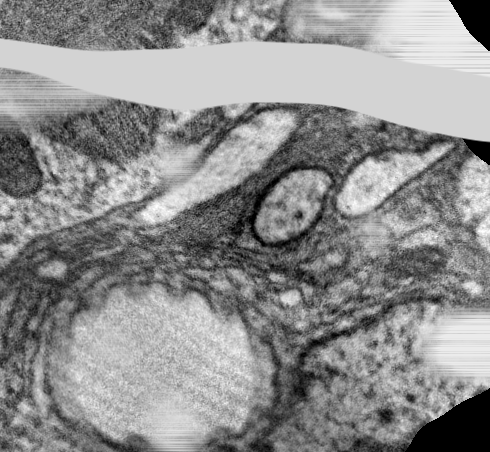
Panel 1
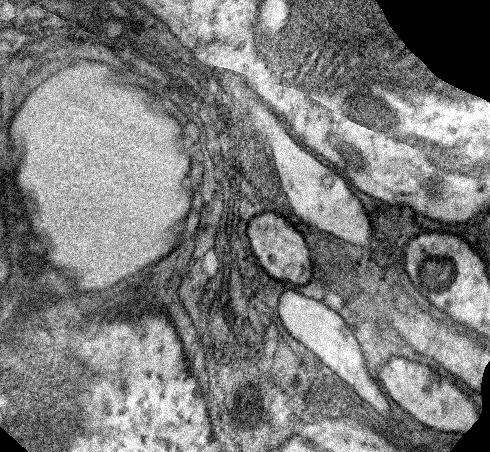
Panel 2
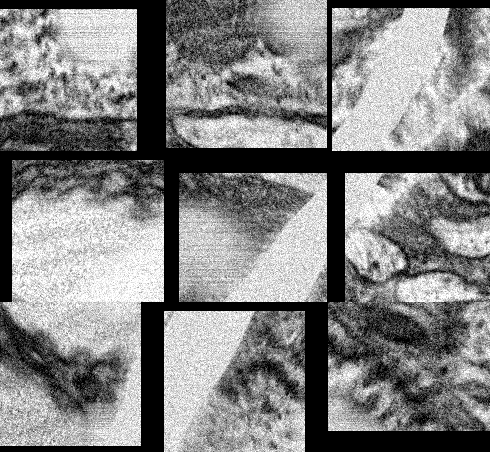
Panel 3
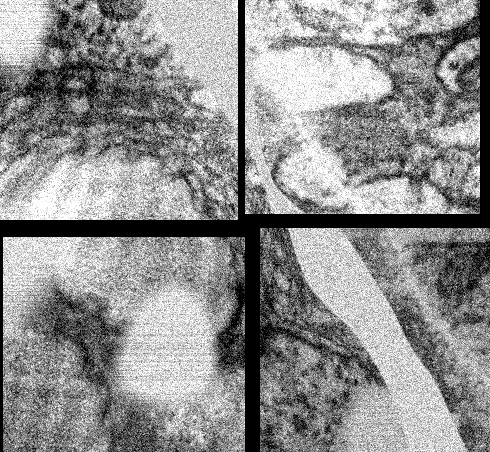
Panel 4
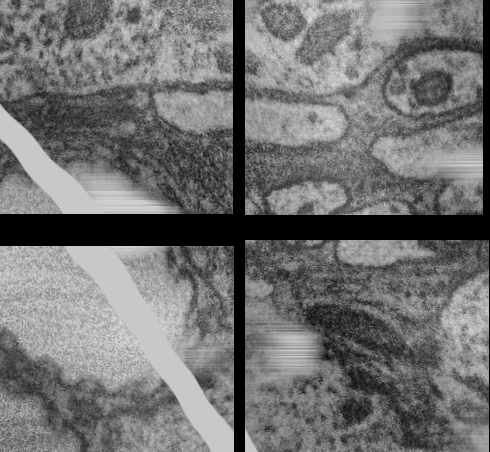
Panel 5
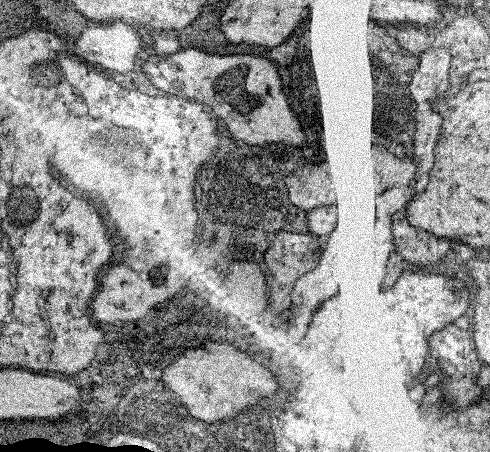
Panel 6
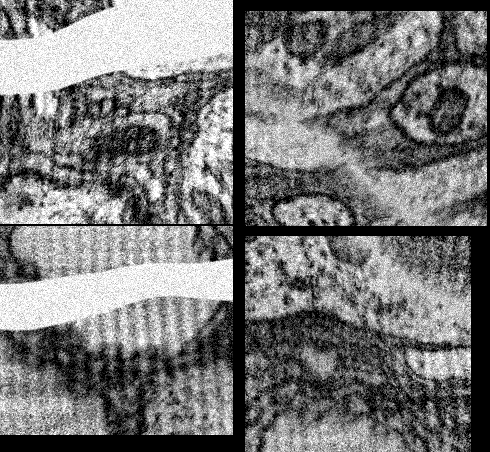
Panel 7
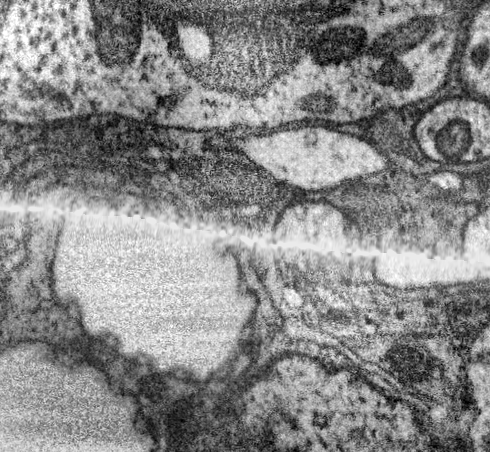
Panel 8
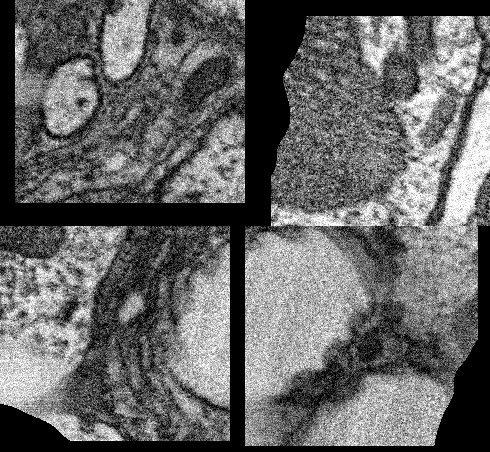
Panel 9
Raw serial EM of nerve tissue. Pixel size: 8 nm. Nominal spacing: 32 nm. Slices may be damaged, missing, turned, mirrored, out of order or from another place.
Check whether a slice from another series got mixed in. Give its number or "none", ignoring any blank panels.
6

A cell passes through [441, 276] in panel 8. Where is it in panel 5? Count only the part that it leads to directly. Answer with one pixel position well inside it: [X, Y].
[382, 246]

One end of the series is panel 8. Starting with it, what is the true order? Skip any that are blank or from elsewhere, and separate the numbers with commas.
8, 2, 4, 1, 9, 7, 3, 5

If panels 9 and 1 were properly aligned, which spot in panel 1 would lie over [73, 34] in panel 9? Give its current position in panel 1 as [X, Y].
[331, 150]

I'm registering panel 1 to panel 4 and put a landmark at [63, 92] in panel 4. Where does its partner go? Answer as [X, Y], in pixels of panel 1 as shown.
[36, 268]

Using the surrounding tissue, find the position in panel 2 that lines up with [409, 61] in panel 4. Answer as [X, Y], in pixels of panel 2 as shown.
[388, 222]

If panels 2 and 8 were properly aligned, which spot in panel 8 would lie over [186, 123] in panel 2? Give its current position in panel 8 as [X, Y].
[157, 206]

